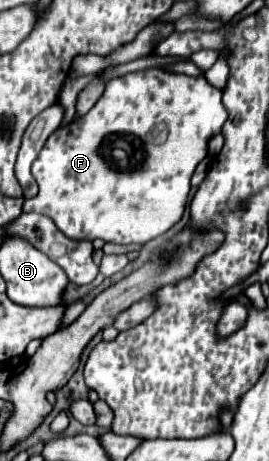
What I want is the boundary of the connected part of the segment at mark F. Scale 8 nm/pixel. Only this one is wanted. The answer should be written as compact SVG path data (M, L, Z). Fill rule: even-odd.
M144 69L116 77L106 85L102 97L86 115L76 117L48 137L32 163L32 175L40 193L34 199L26 199L22 211L48 215L70 239L148 243L182 219L190 193L190 177L206 157L208 141L220 133L226 119L222 91L212 87L202 75L190 77L164 69ZM156 123L166 123L168 127ZM150 129L152 141L148 139Z

